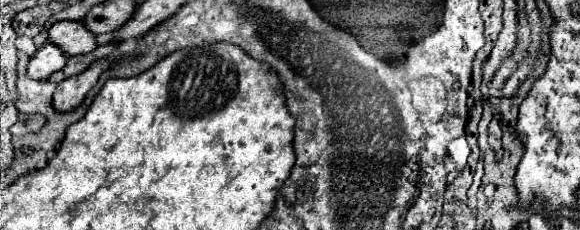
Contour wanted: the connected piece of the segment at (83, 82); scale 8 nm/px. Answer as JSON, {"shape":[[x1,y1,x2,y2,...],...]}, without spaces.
{"shape":[[106,59,102,61,96,61,92,63,86,71,74,75,74,77,68,77,64,79,56,91,54,91,54,97,52,97,52,107,58,111,58,113,68,113,72,111,74,107,78,107,86,93,96,85,98,77,102,71,106,71,110,67,110,63]]}

